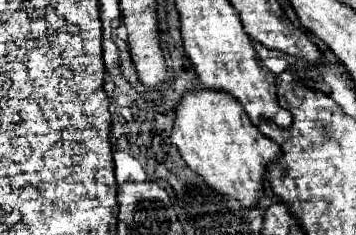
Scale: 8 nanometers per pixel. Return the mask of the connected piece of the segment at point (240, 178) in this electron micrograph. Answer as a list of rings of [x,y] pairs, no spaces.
[[[193,89],[183,95],[171,133],[171,143],[179,149],[187,167],[195,171],[217,193],[253,209],[263,191],[267,165],[281,157],[281,147],[251,125],[243,107],[227,93],[213,89]]]

